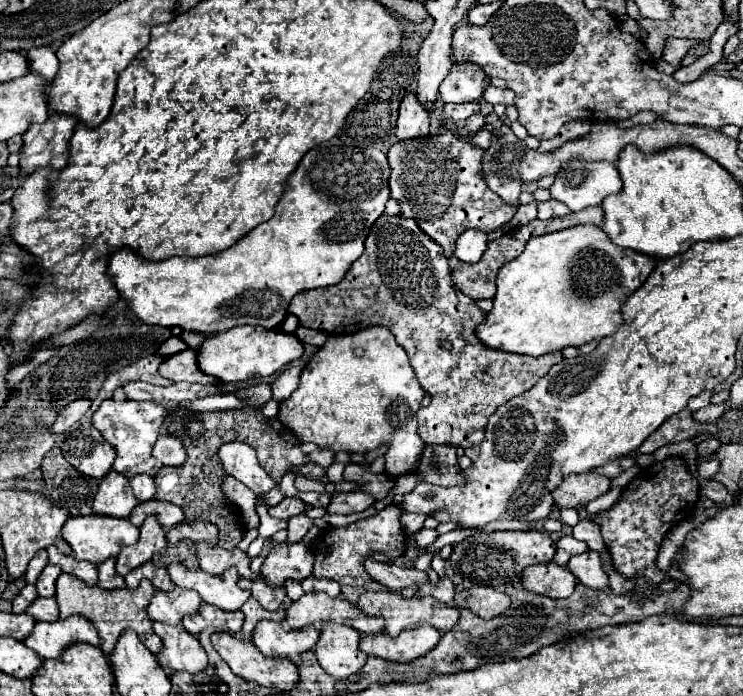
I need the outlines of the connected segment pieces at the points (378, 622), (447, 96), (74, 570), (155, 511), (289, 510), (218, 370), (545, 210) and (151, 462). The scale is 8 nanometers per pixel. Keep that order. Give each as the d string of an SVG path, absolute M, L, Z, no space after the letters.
M323 592L303 594L297 602L287 608L287 624L293 630L301 630L309 624L321 626L325 622L345 624L355 628L361 636L383 634L385 622L379 616L367 616L357 606L343 598L331 598Z
M453 64L449 76L441 82L443 102L477 102L483 98L489 78L475 64Z
M53 546L47 548L47 554L49 554L49 564L57 564L63 572L77 576L79 580L83 580L89 586L97 584L97 566L93 566L91 562L81 562L81 560L71 558L71 556L63 556Z
M149 500L149 502L141 502L133 508L133 512L129 516L129 522L135 524L135 526L141 526L147 516L155 516L157 522L161 522L165 530L169 530L169 528L173 528L173 526L177 526L185 520L179 506L173 506L169 502Z
M283 498L279 506L269 508L269 514L271 514L273 518L283 518L283 520L287 520L287 518L291 518L291 516L303 512L303 510L305 510L305 502L303 502L303 500L299 500L299 498Z
M237 326L229 332L207 336L199 348L199 366L205 374L219 378L221 382L243 382L249 378L267 378L283 370L289 362L303 356L303 342L295 334L267 328Z
M547 200L547 202L537 202L539 208L539 218L541 220L549 220L553 216L565 216L569 214L569 208L557 200Z
M103 400L101 402L101 406L93 414L93 426L117 450L115 464L113 464L115 472L119 472L127 478L133 478L135 474L141 474L141 472L145 472L149 476L155 476L159 472L159 468L163 464L153 458L151 450L153 450L153 444L157 442L157 436L161 434L163 418L169 412L169 408L171 406L159 406L153 402L131 402L131 400L123 400L123 402Z

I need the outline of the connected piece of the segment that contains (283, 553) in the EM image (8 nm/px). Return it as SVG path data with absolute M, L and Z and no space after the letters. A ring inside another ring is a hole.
M277 544L261 566L261 576L271 588L283 586L287 580L303 582L311 576L313 552L303 544Z

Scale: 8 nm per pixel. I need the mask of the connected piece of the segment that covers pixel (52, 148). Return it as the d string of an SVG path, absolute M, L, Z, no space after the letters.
M51 114L47 122L33 124L29 132L23 134L23 146L19 150L19 170L23 176L33 174L37 168L49 168L49 170L61 170L67 166L67 144L73 136L77 122L71 116L63 114Z

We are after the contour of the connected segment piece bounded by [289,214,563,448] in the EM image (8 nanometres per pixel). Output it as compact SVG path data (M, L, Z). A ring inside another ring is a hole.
M383 214L371 226L371 232L365 240L363 256L353 262L353 268L349 268L341 284L333 284L333 288L299 292L289 304L289 314L295 314L301 326L323 330L327 334L359 332L369 326L389 328L395 334L397 344L405 348L421 388L431 396L431 404L417 410L419 436L427 446L449 444L455 448L473 448L481 444L491 412L513 396L519 396L521 392L533 388L553 364L563 360L561 352L531 358L485 348L475 336L475 326L483 320L485 312L479 310L469 296L461 294L457 298L457 290L451 280L451 268L445 254L441 252L441 246L425 236L415 220L407 220L401 214ZM443 342L451 342L451 348L441 348Z

